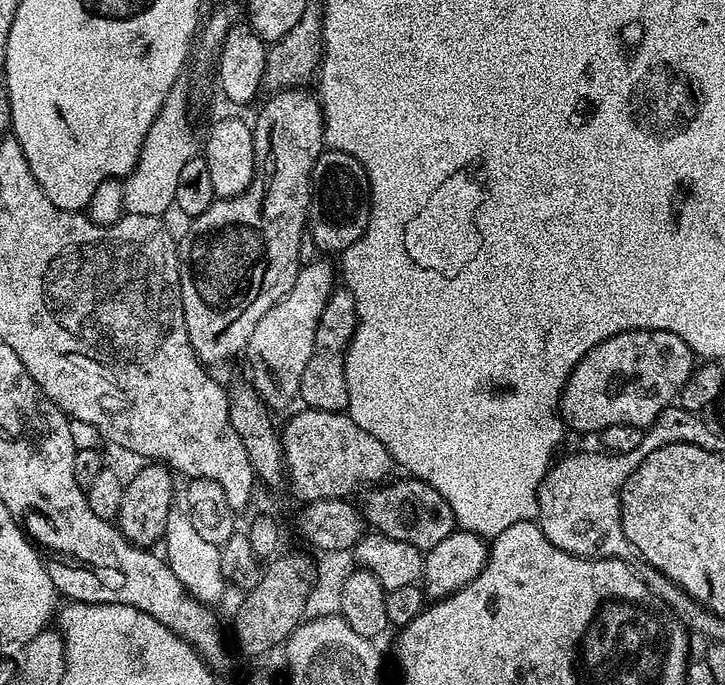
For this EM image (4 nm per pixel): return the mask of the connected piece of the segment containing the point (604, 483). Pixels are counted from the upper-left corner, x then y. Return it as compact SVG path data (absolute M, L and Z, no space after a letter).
M669 406L668 416L664 416L664 420L657 417L660 428L651 432L652 436L644 432L648 438L648 444L644 444L644 448L638 446L629 452L615 454L604 450L576 452L573 456L562 457L560 461L557 459L545 472L544 480L536 494L538 523L546 539L558 550L568 552L572 556L587 556L598 560L627 557L630 545L620 521L622 486L635 469L632 464L638 467L636 460L642 463L640 456L647 457L644 452L648 453L648 448L658 450L656 444L660 447L666 446L664 440L680 444L680 436L692 436L692 432L696 432L696 428L692 428L692 420L684 416L686 411L679 406Z

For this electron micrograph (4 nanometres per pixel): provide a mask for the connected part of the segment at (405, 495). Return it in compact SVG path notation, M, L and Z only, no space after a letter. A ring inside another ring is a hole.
M393 479L373 487L376 489L364 500L363 519L382 536L398 538L398 542L410 542L410 546L429 550L453 533L452 511L443 495L423 480L403 479Z

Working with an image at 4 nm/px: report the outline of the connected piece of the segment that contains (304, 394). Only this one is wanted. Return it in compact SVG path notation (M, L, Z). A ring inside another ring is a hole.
M346 286L333 291L318 322L314 334L313 353L302 372L299 399L305 400L309 409L318 412L344 412L348 407L348 387L346 386L346 354L356 333L356 303L354 294Z

